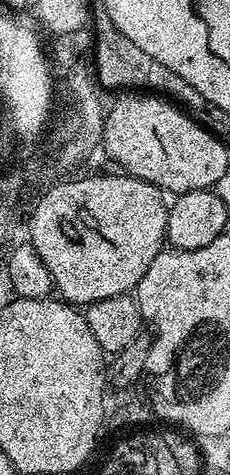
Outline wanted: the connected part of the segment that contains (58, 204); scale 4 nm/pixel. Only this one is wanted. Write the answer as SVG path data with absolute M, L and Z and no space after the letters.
M128 173L89 175L86 179L69 177L50 187L44 202L37 208L33 230L27 241L39 253L39 261L47 265L56 294L70 305L88 305L107 297L128 295L147 273L147 265L166 246L167 199L161 188Z

